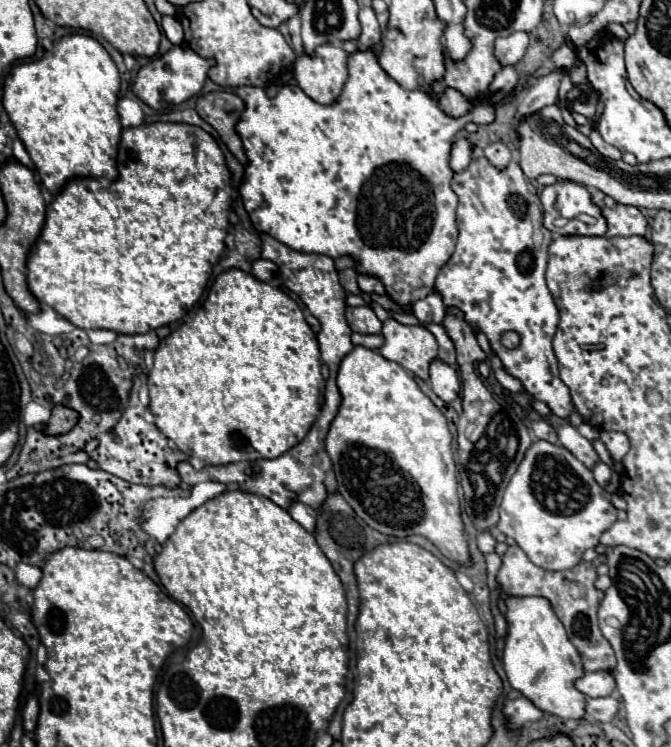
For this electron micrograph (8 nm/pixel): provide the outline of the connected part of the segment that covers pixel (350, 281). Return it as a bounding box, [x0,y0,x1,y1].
[339,269,373,304]

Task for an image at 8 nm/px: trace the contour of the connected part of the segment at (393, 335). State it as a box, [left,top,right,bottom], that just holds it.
[379,318,437,378]

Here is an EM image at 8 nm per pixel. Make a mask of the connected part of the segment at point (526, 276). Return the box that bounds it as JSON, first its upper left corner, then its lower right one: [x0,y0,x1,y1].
[435,158,575,420]

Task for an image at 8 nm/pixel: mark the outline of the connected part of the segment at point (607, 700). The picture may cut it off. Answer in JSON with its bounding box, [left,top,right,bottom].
[587,696,621,722]

